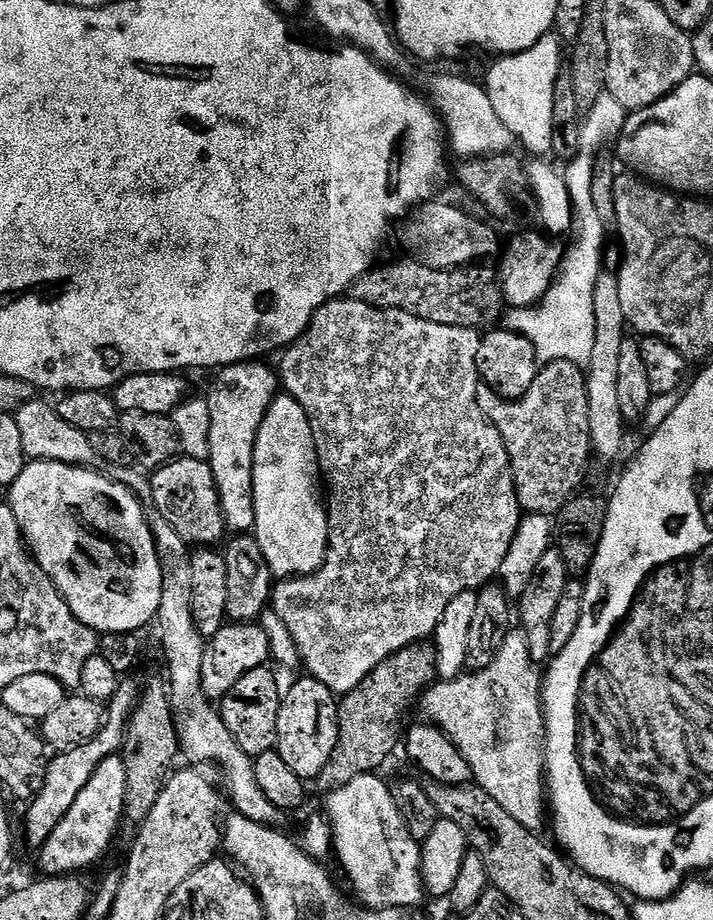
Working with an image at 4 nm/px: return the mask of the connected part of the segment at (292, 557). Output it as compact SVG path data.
M290 395L275 396L256 431L256 441L252 446L251 496L252 522L263 567L268 567L276 578L310 576L319 570L329 549L328 509L322 495L322 473L316 459L316 446L312 442L312 428L302 406Z

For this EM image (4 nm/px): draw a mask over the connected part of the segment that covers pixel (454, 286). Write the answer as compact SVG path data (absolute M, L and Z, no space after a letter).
M415 258L407 259L396 260L393 264L382 265L383 263L381 263L379 267L367 272L361 280L352 285L351 295L355 299L361 300L363 304L369 304L372 308L383 310L386 306L400 306L400 302L402 302L402 304L414 308L416 316L424 314L424 320L430 316L430 318L436 318L436 324L458 322L458 320L452 320L454 318L452 314L440 312L440 306L444 306L444 304L450 308L448 298L454 294L454 290L458 290L458 282L454 279L453 273L440 272Z

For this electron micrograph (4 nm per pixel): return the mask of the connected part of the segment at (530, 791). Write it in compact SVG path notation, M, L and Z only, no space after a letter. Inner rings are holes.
M515 628L515 630L510 631L505 640L503 637L489 665L485 668L473 671L471 674L473 676L461 674L454 680L440 680L439 682L433 683L431 687L423 693L422 701L424 700L425 706L428 707L428 712L432 715L433 722L445 732L443 735L450 741L451 747L455 749L455 751L457 748L457 750L460 751L461 758L468 763L468 768L472 771L473 778L477 780L475 783L478 785L479 791L485 792L491 803L496 804L502 810L506 810L506 814L510 814L510 818L517 820L523 828L529 830L539 829L539 824L544 820L544 808L546 812L546 725L542 711L542 674L539 667L528 657L527 640L523 630Z

